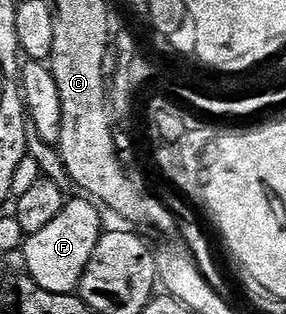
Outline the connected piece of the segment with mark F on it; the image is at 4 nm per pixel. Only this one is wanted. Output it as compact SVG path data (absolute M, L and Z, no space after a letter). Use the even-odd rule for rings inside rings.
M76 200L68 205L65 203L59 216L42 227L40 233L29 235L24 240L25 244L23 241L22 260L23 263L24 260L28 263L28 272L32 275L31 283L44 292L55 296L71 296L77 291L80 280L85 279L84 271L98 239L98 232L84 221L95 218L97 205L84 200Z

